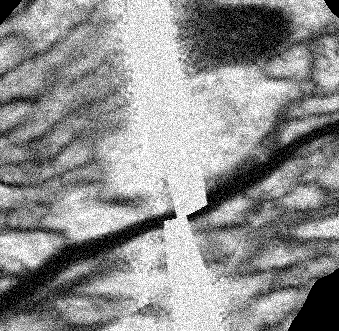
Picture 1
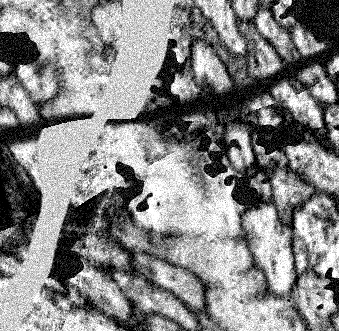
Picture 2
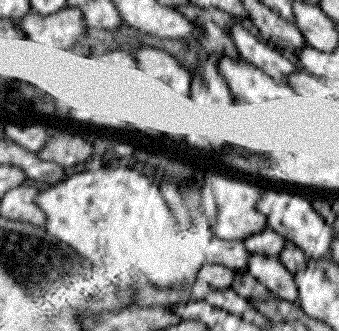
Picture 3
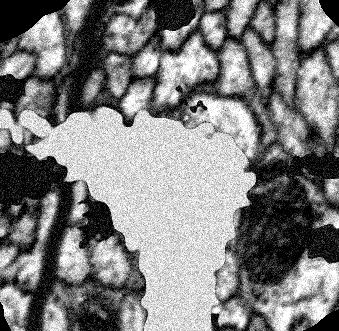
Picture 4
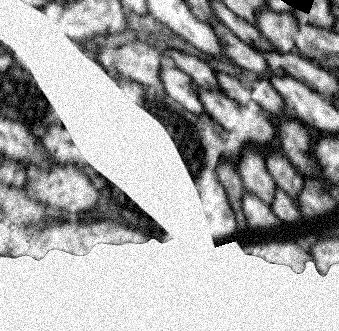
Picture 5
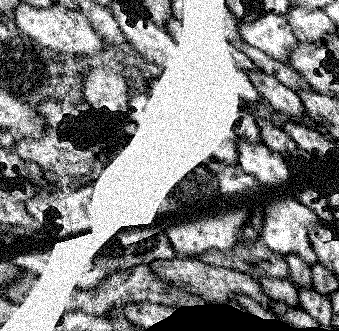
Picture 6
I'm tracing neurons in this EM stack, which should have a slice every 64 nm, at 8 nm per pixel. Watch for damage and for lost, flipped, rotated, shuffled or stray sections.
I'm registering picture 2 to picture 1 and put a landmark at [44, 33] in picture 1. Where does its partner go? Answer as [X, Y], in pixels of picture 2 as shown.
[83, 323]

